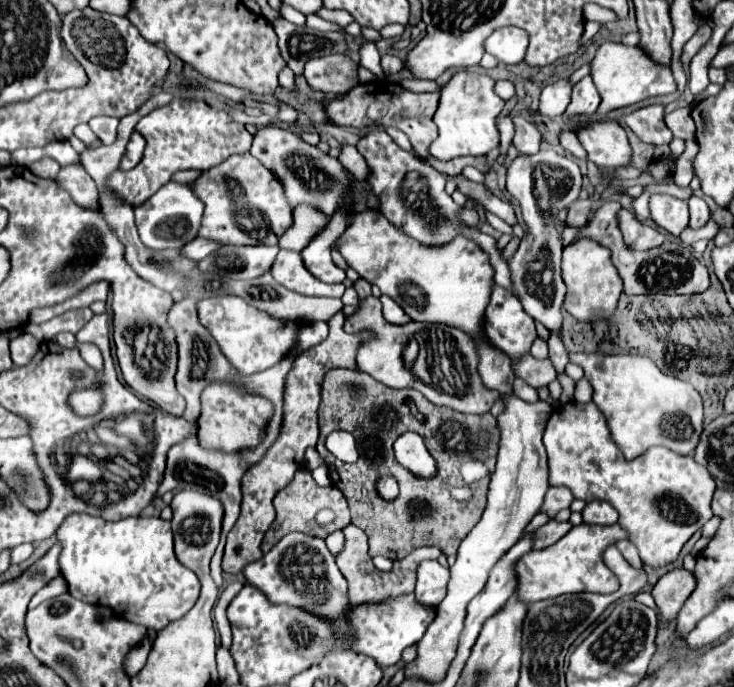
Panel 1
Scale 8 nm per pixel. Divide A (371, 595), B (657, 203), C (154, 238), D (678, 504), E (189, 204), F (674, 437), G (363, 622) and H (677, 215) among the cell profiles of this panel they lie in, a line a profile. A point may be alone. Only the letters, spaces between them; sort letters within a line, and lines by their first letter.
A
B H
C E
D
F
G

